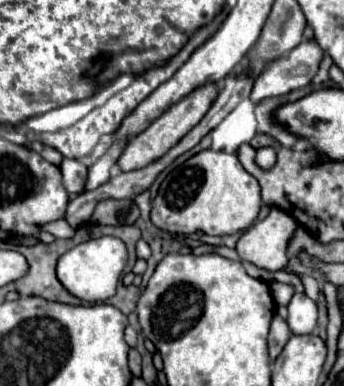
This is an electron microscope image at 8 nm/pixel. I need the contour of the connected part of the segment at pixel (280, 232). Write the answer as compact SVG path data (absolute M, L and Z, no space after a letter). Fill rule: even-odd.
M273 207L271 213L263 219L263 221L257 221L253 223L237 241L235 245L235 251L241 259L261 267L261 269L269 269L269 271L281 271L287 267L287 243L289 239L293 237L297 229L297 223L295 219L291 219L291 215L287 215L285 211Z

